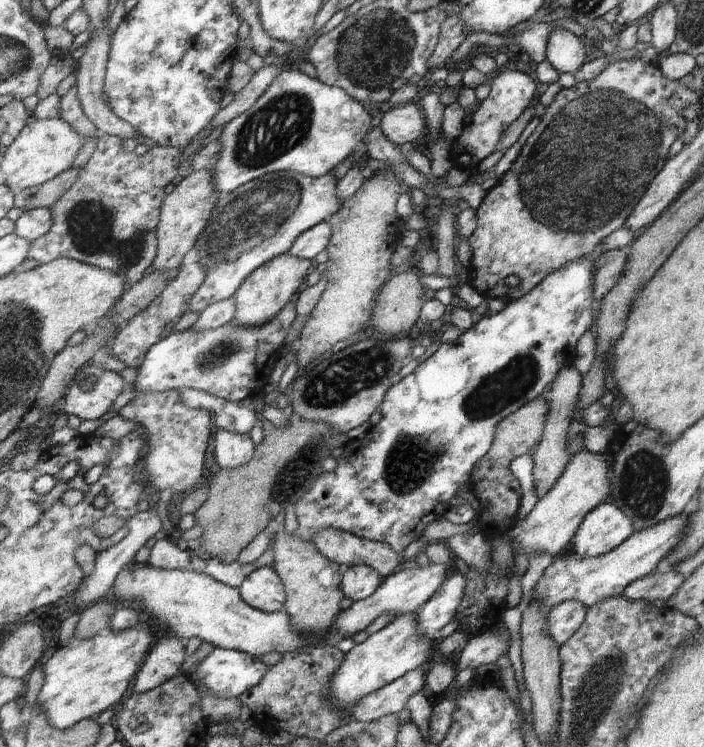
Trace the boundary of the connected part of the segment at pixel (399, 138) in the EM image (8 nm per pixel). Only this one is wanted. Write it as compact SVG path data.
M418 102L390 108L382 116L379 127L389 140L399 146L415 143L417 138L423 134L426 138L428 134L425 115Z

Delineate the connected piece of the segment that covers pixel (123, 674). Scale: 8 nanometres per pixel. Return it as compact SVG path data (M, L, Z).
M139 623L135 628L121 632L109 630L92 639L81 640L75 636L69 644L62 646L45 662L44 682L37 695L37 705L45 709L50 723L58 729L65 730L83 719L96 717L123 700L125 692L129 690L131 680L136 678L142 667L141 664L145 662L143 658L146 658L153 646L153 632L149 630L146 623Z

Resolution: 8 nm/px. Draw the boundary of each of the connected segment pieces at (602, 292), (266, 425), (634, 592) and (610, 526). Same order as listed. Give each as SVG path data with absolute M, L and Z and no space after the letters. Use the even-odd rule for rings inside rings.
M621 245L613 251L605 251L594 264L594 298L602 298L618 283L624 273L630 253L629 245Z
M301 418L299 426L293 426L283 420L279 427L273 426L270 421L263 420L262 428L264 439L257 445L255 458L234 469L223 469L210 478L210 499L194 514L197 523L203 527L201 553L206 557L220 558L223 563L231 564L238 560L242 552L250 546L251 542L261 534L275 518L285 512L285 507L297 504L314 487L316 480L325 473L323 462L331 456L331 450L342 448L350 441L347 433L337 432L330 424L323 421L310 421Z
M656 570L650 575L644 576L631 583L623 591L623 596L634 601L649 601L670 599L683 584L684 576L673 570Z
M603 503L592 510L572 540L575 557L598 557L620 547L636 533L634 521L618 507Z

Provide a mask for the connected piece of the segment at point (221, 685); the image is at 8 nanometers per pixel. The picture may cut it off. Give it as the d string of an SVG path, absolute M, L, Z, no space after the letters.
M214 647L198 665L197 674L215 696L239 698L255 688L268 670L267 664L251 653Z

